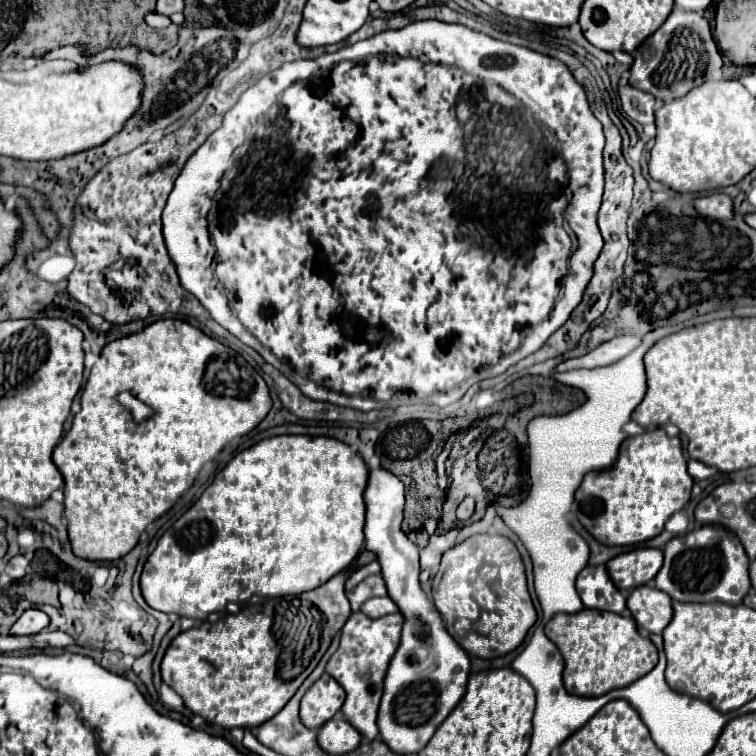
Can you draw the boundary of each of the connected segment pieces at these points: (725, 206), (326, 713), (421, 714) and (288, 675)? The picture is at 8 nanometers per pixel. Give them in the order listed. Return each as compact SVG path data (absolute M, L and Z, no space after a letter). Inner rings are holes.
M710 194L694 200L696 210L702 216L716 218L716 220L730 220L734 218L734 204L728 194Z
M322 674L304 694L300 702L300 718L302 722L318 730L322 724L326 724L344 704L346 692L344 688L328 674Z
M380 466L368 468L368 484L364 490L366 502L366 548L378 556L382 576L388 586L388 596L400 608L404 616L402 638L384 678L384 694L378 710L378 728L382 740L396 754L420 752L436 728L458 706L466 692L466 680L470 674L468 654L446 632L442 618L420 588L420 564L418 548L406 540L400 530L404 512L404 484L402 480Z
M334 576L320 588L298 596L252 596L244 602L226 604L224 610L208 614L200 626L180 632L172 640L162 660L162 680L182 696L186 708L190 708L194 714L200 714L206 722L218 724L222 728L254 728L264 724L294 696L298 686L306 680L306 676L316 668L328 650L332 636L346 624L348 616L352 614L344 594L344 580L346 576ZM290 606L300 608L300 626L294 622L294 616L286 618L290 612L278 610Z

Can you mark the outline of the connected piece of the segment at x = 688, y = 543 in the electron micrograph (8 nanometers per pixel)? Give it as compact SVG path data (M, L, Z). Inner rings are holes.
M706 524L684 536L676 536L666 544L664 566L654 580L658 590L678 602L742 604L742 598L750 590L748 556L732 530L720 524Z

